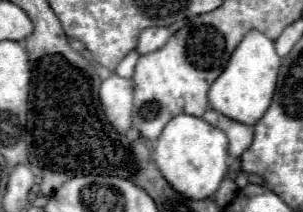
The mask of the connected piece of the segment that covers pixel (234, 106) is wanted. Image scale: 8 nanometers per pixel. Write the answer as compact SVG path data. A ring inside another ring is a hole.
M251 29L233 51L223 73L213 81L209 89L211 107L223 113L225 117L233 117L235 121L241 121L245 125L255 125L271 105L279 67L281 57L275 51L275 43L261 31Z

